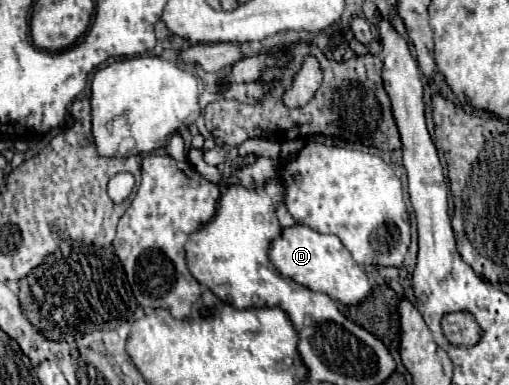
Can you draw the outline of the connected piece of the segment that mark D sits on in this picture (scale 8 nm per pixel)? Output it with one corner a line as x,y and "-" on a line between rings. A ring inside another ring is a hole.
299,223
285,227
281,235
269,245
269,261
281,275
311,291
327,293
331,299
337,299
343,305
357,305
371,293
371,283
365,269
353,261
351,253
343,247
339,237
317,233
311,227

